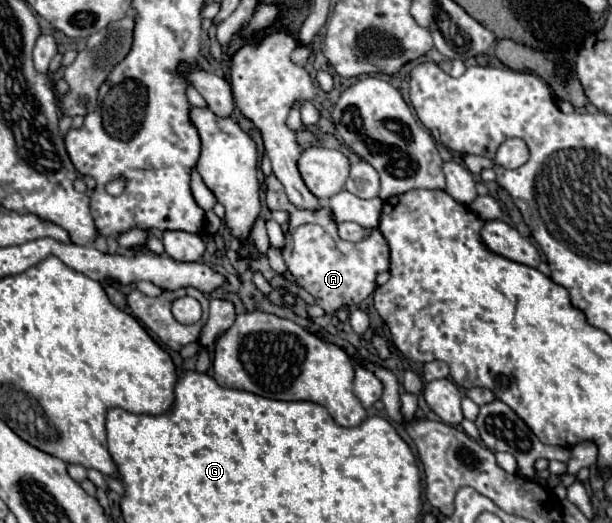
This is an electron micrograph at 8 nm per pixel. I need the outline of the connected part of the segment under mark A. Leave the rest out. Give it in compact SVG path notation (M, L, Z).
M305 224L293 232L291 254L289 246L281 254L297 284L305 288L327 314L335 314L339 308L345 306L359 306L375 292L377 274L389 268L389 246L379 230L371 230L367 238L355 244L339 244L337 238L329 236L327 228Z

